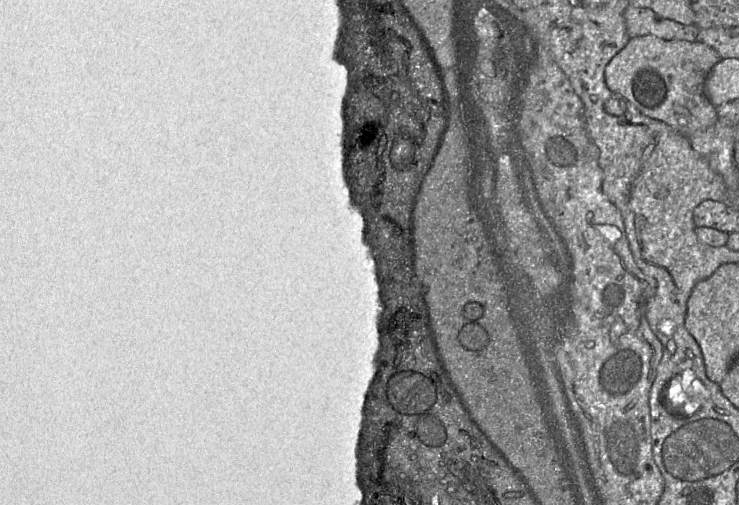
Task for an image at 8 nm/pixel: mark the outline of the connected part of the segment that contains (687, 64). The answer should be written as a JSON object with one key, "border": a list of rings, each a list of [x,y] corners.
{"border":[[[652,35],[630,38],[605,68],[605,83],[608,88],[632,103],[642,114],[659,120],[677,132],[690,137],[716,123],[716,107],[705,93],[707,75],[721,60],[719,54],[710,46],[698,41],[668,41]]]}

